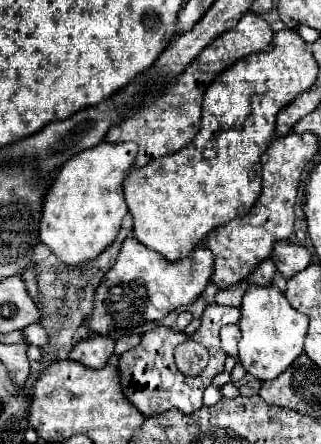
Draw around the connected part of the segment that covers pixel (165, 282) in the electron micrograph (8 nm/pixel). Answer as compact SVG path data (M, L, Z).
M126 238L114 266L106 272L94 294L94 312L88 326L98 334L108 334L118 328L140 326L148 320L162 320L172 310L194 302L208 286L212 272L214 256L206 246L194 248L188 258L170 262L136 238Z

